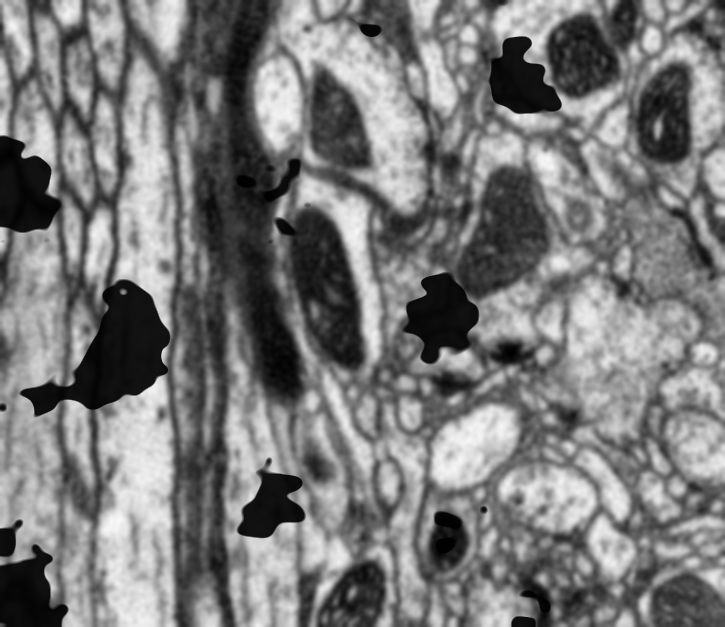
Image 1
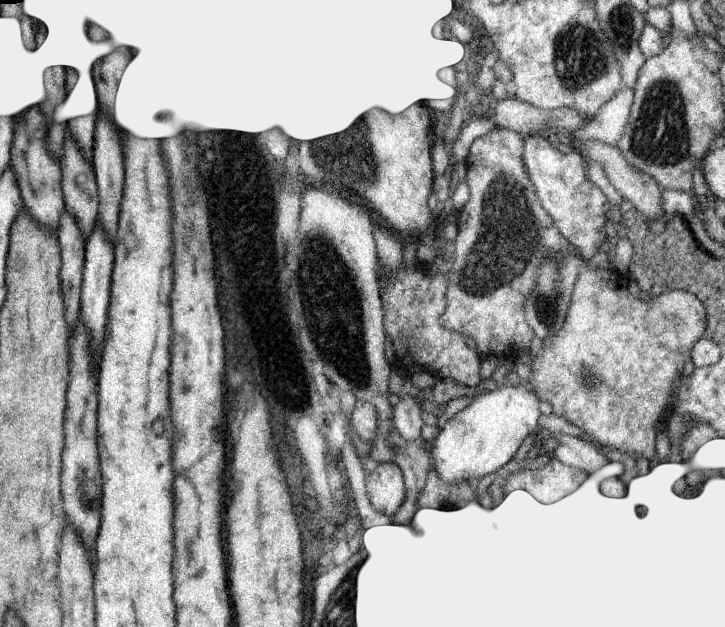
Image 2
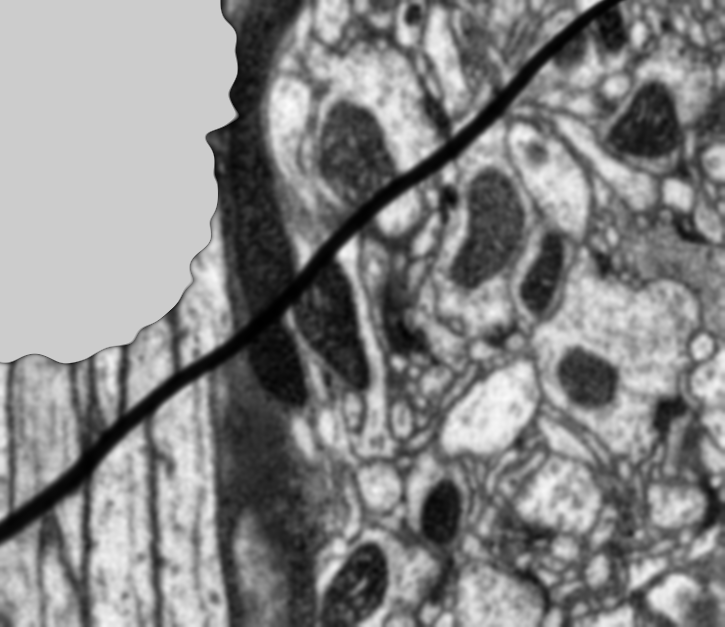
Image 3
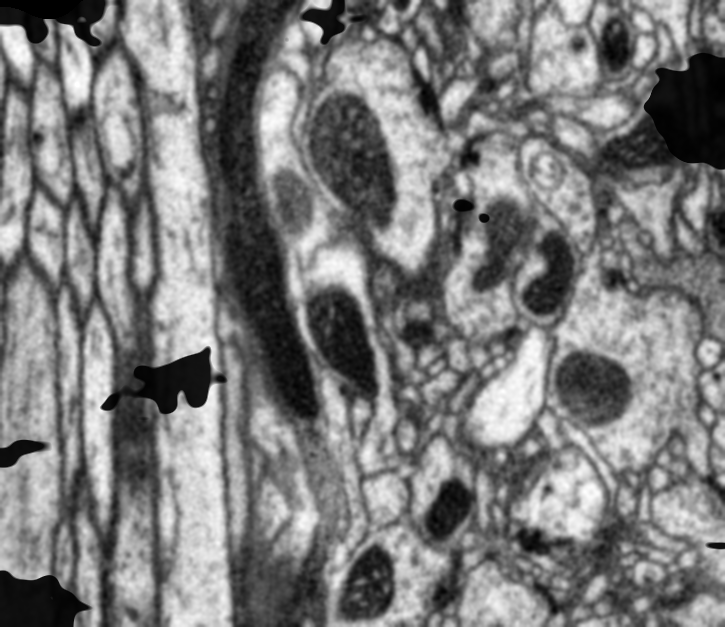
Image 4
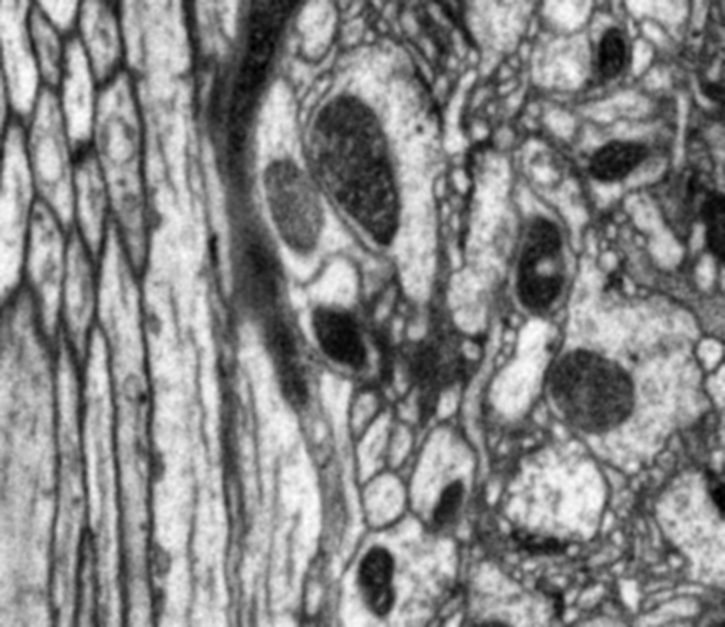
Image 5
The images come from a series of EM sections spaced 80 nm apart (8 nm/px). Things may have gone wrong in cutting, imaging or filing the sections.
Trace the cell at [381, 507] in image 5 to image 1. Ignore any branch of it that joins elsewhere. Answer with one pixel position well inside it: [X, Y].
[388, 483]

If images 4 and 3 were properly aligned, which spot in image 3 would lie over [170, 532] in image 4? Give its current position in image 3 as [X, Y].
[159, 519]

